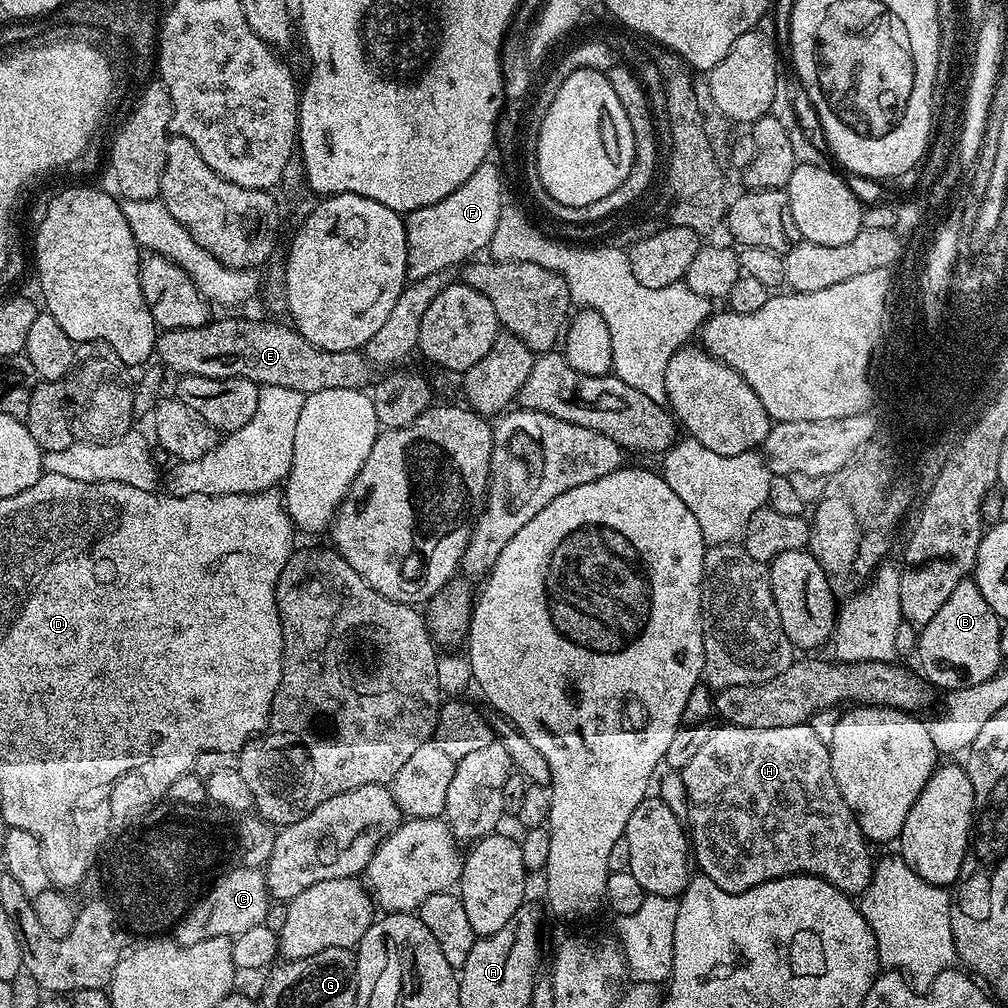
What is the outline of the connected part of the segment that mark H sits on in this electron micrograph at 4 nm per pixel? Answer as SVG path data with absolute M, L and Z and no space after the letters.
M808 722L795 724L794 726L770 726L769 728L757 728L755 731L741 731L739 729L724 729L713 727L705 743L699 747L698 754L686 762L683 771L680 772L682 782L686 786L688 795L688 817L690 825L690 852L694 857L699 871L719 889L736 895L752 889L756 885L764 884L766 881L776 880L779 877L792 875L821 876L830 882L836 889L851 896L863 895L872 881L874 870L874 856L868 853L869 841L864 839L862 830L858 826L856 816L846 806L842 794L838 790L838 782L834 782L834 774L830 766L830 754L826 741L815 733Z

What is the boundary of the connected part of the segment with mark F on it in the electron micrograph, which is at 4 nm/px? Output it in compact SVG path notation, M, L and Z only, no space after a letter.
M492 162L478 166L478 170L474 170L462 186L446 194L446 198L407 213L404 229L408 243L409 281L419 282L430 274L447 273L451 264L463 265L491 245L494 226L498 226L500 212L506 205L501 169L495 166Z

